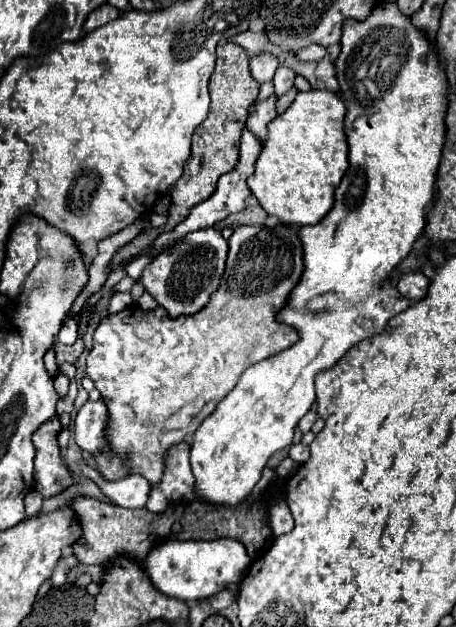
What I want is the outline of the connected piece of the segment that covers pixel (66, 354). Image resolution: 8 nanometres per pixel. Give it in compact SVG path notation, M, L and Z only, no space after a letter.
M77 339L73 345L57 345L57 349L55 349L55 355L57 355L57 365L61 365L61 363L65 363L65 361L69 361L69 363L75 363L75 359L81 355L81 351L83 351L83 341L81 339Z

